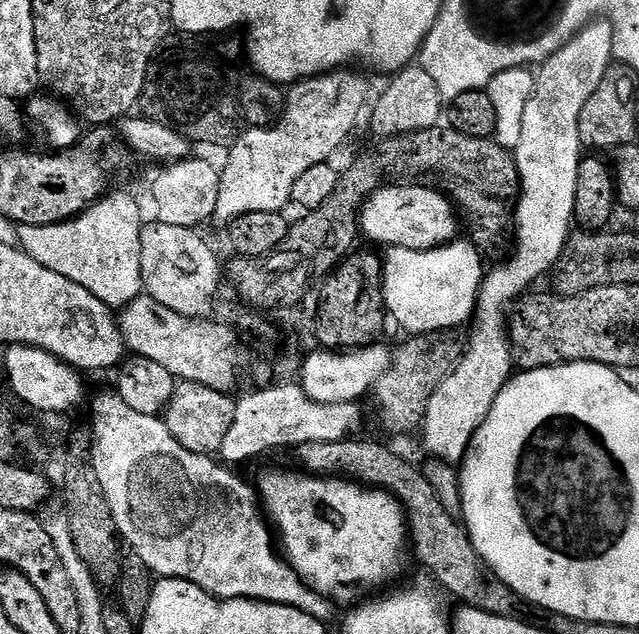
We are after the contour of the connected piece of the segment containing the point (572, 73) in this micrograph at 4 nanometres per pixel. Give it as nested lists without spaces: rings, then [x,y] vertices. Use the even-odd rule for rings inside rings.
[[[593,21],[581,27],[549,59],[539,64],[535,72],[534,93],[526,101],[526,114],[522,117],[522,137],[514,148],[520,174],[520,193],[514,203],[516,251],[504,265],[485,274],[472,323],[476,332],[468,340],[460,363],[434,391],[424,415],[424,445],[432,454],[429,456],[441,462],[463,460],[498,393],[514,373],[507,315],[530,285],[555,268],[572,233],[582,158],[578,121],[586,101],[590,101],[613,63],[612,25],[607,21]]]

